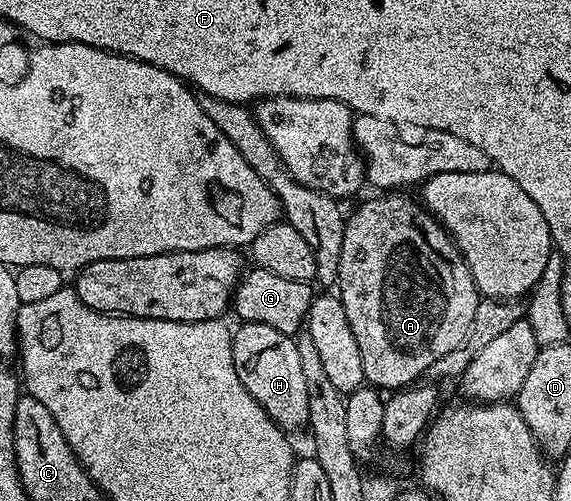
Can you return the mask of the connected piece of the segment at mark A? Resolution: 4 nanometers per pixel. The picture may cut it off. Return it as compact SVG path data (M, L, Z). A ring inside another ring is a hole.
M384 192L380 198L372 198L364 202L353 214L347 215L342 236L342 260L338 260L338 297L342 300L342 308L346 308L346 320L350 320L350 332L354 332L354 340L358 340L358 348L362 352L362 368L365 379L371 385L384 392L395 392L401 388L407 388L417 380L427 375L430 364L434 360L442 360L446 352L454 352L462 340L470 332L470 324L474 324L474 312L478 312L478 304L482 301L482 295L476 286L474 276L470 272L464 255L460 253L451 234L440 222L436 220L415 198L407 198L404 192Z

